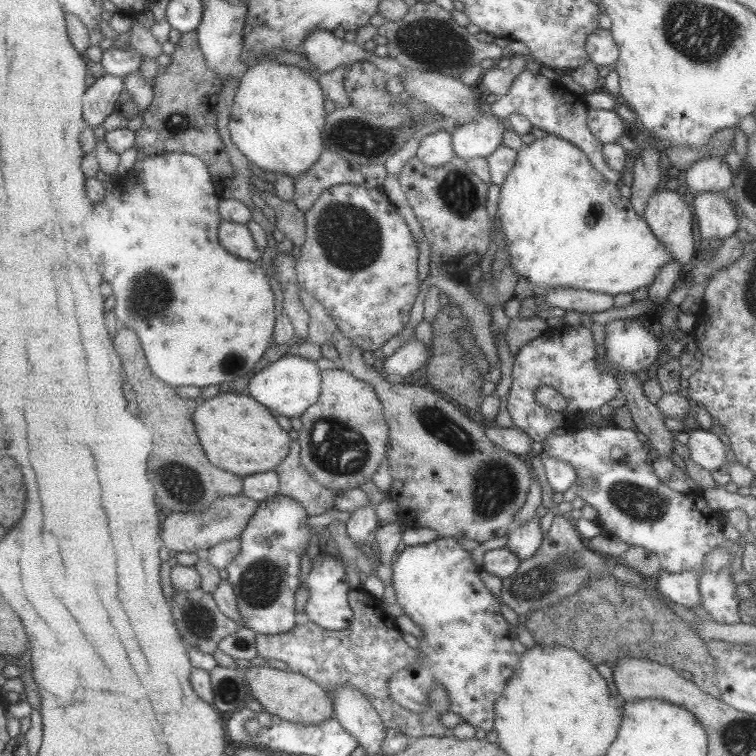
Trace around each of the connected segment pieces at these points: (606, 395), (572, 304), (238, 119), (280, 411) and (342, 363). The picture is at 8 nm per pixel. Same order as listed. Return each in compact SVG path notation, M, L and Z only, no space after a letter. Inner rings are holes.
M580 323L564 330L557 328L542 333L522 346L515 359L512 386L506 397L507 409L514 427L526 431L534 441L544 442L553 431L564 428L569 411L598 412L602 406L621 395L617 378L610 374L611 370L598 369L598 361L602 360L601 350L594 341L592 331ZM545 385L554 388L566 399L566 410L550 411L536 403L536 390Z
M550 288L545 294L544 302L551 308L558 306L565 311L575 311L582 315L614 308L614 295L582 288Z
M263 59L248 67L240 78L232 104L229 130L234 144L250 164L274 174L288 174L294 182L314 166L326 150L322 138L327 117L324 108L326 97L317 78L297 66L280 64L275 59Z
M288 354L260 370L248 384L248 392L250 397L266 406L274 416L299 418L308 407L318 402L322 392L322 371L316 362Z
M299 283L298 289L303 307L309 314L307 342L320 347L325 342L331 342L339 352L339 368L350 372L352 376L363 382L372 384L374 392L382 402L385 422L389 426L387 459L393 478L390 494L396 494L396 492L401 494L400 497L394 498L394 503L398 504L401 512L399 516L406 518L406 512L420 511L416 514L408 514L410 520L406 520L406 524L412 528L432 528L436 530L438 537L471 538L480 543L496 537L506 537L513 526L514 515L527 500L530 484L534 480L528 459L496 446L486 437L484 421L470 414L442 393L430 390L425 383L415 386L411 379L402 384L389 384L381 376L379 367L374 368L365 364L362 356L363 350L342 334L319 300L311 292L300 288Z

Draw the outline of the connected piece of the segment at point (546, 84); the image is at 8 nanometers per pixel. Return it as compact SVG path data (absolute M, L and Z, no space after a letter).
M524 69L513 78L510 90L505 95L492 100L485 107L499 119L506 120L512 114L522 114L535 128L540 128L547 133L555 134L574 143L587 154L592 167L596 169L606 180L621 184L622 174L616 173L608 164L603 155L603 144L592 134L587 125L587 112L589 107L585 99L576 93L568 92L566 86L558 81L544 77L540 73Z

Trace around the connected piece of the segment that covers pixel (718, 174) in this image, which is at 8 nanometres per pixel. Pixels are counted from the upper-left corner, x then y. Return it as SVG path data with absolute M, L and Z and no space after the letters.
M711 157L696 162L686 173L690 190L722 192L733 186L734 174L724 159Z

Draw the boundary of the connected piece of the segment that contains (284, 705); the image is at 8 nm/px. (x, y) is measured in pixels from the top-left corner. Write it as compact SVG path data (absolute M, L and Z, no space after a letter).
M265 664L250 667L242 672L242 675L248 681L252 697L258 700L266 711L279 716L282 720L316 724L328 717L334 717L333 697L330 696L330 692L303 674Z

